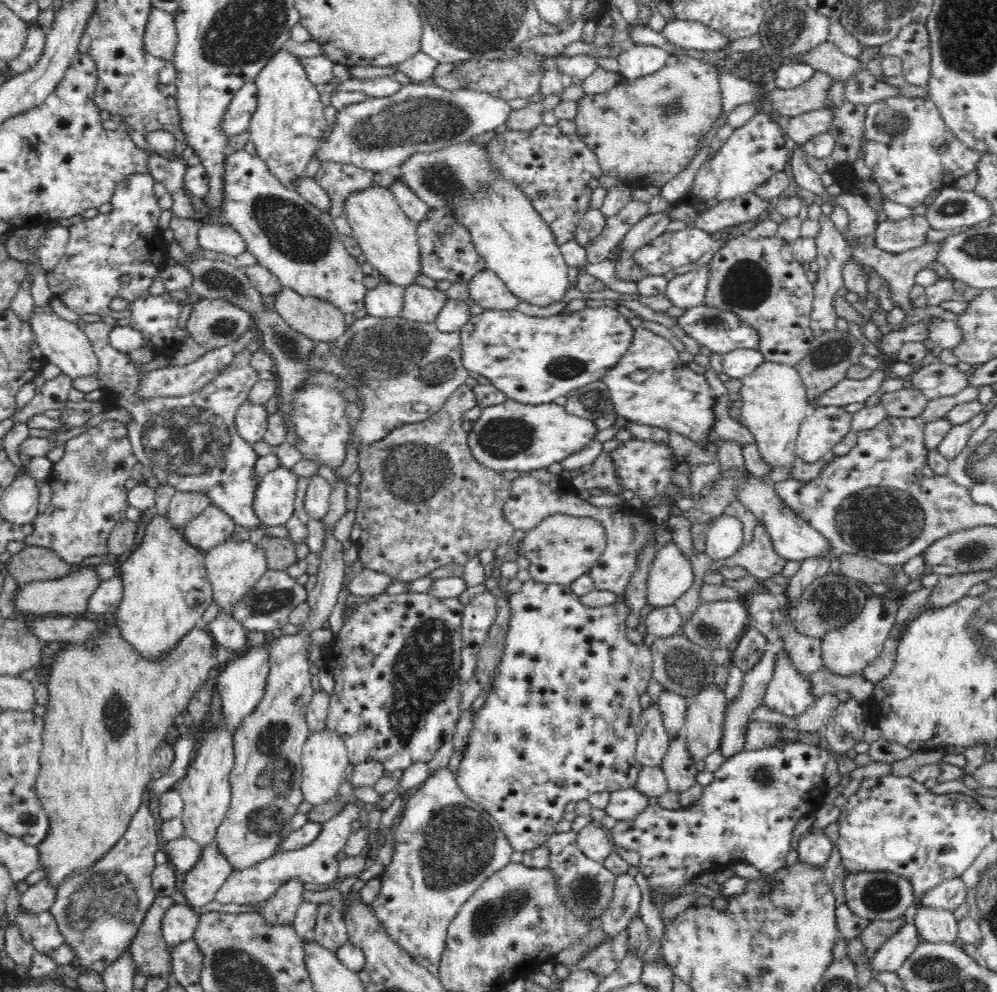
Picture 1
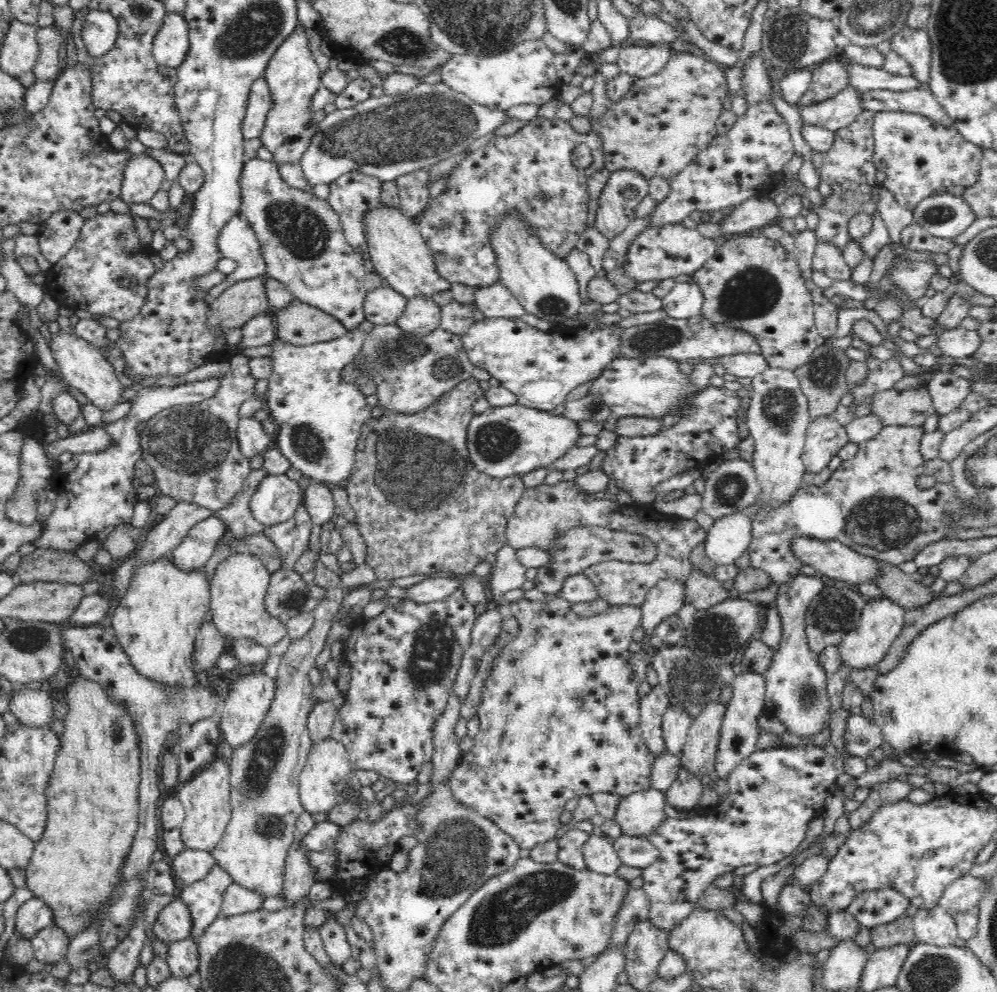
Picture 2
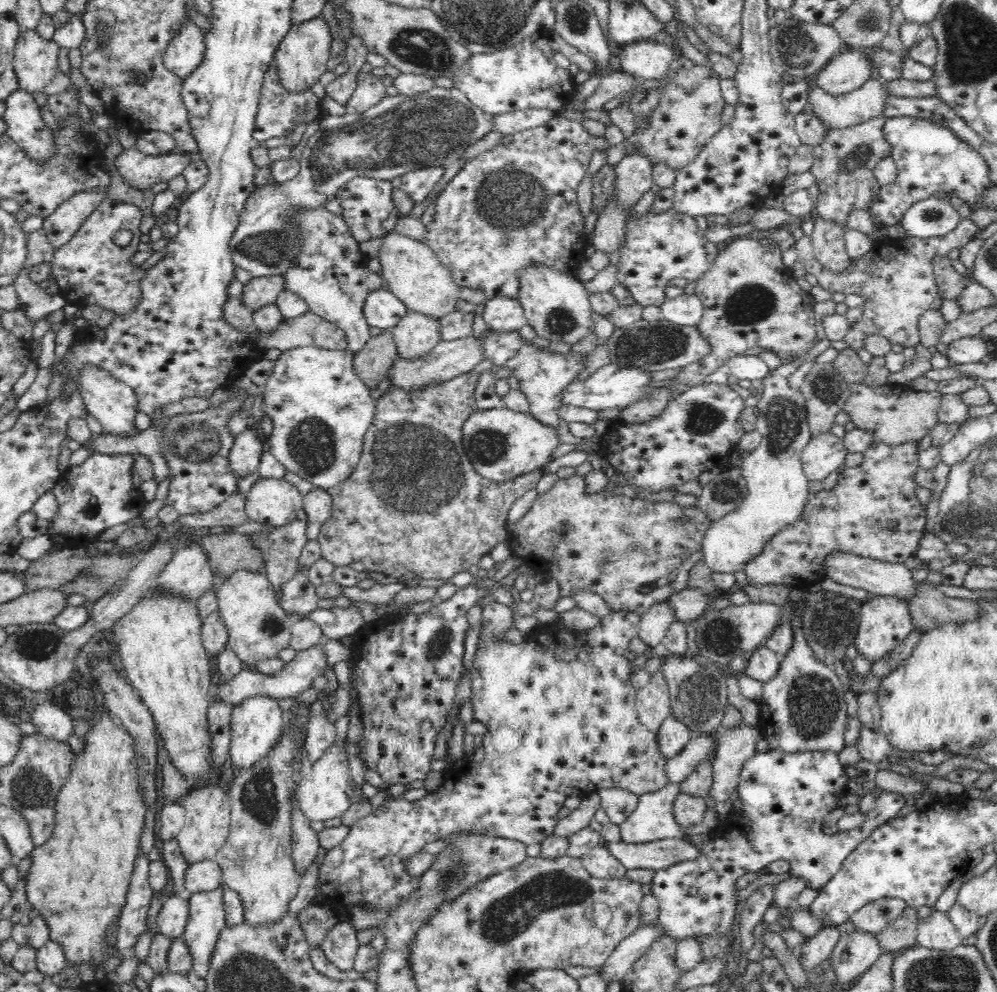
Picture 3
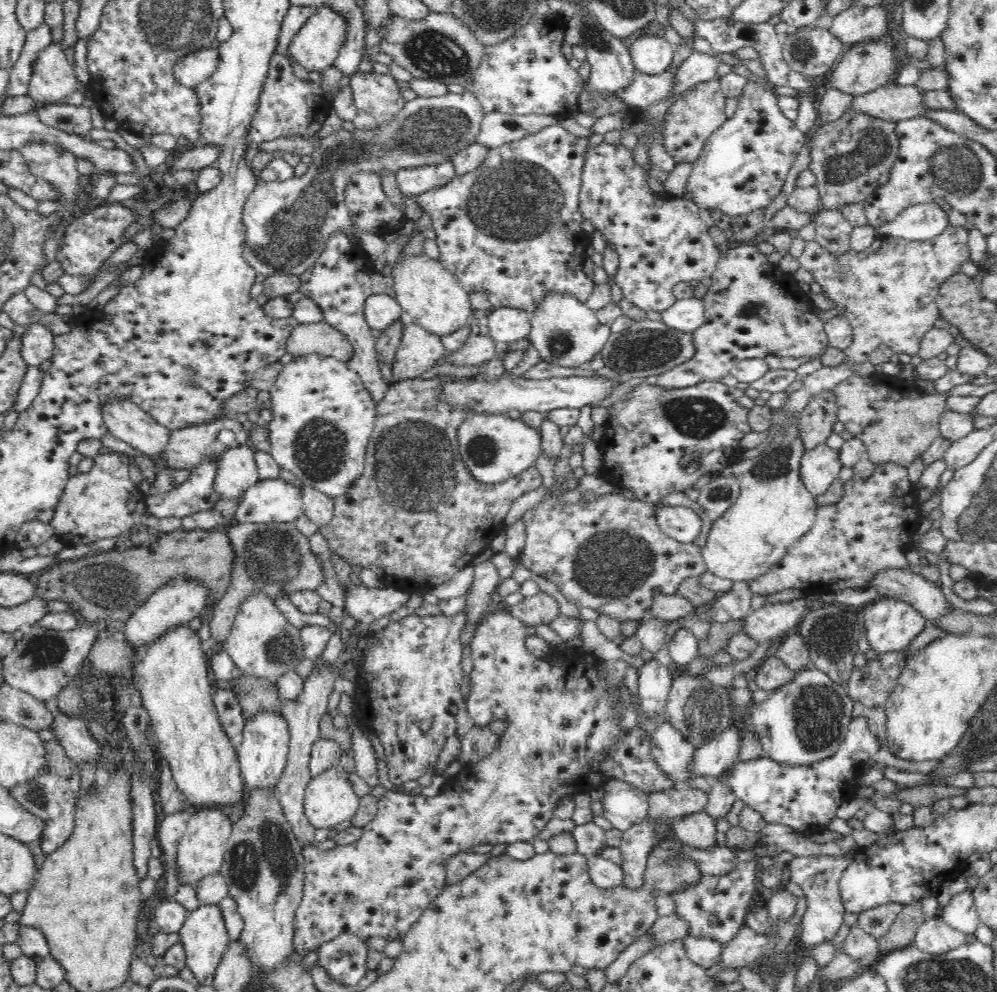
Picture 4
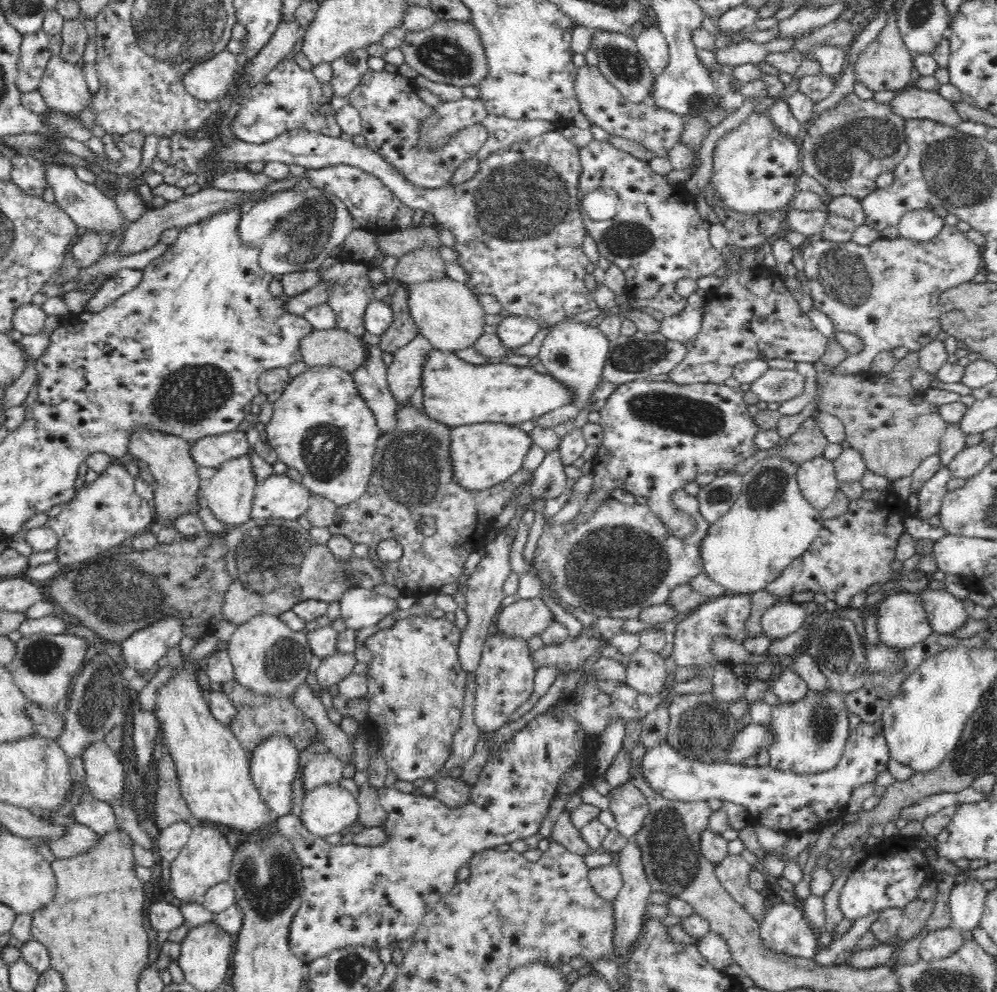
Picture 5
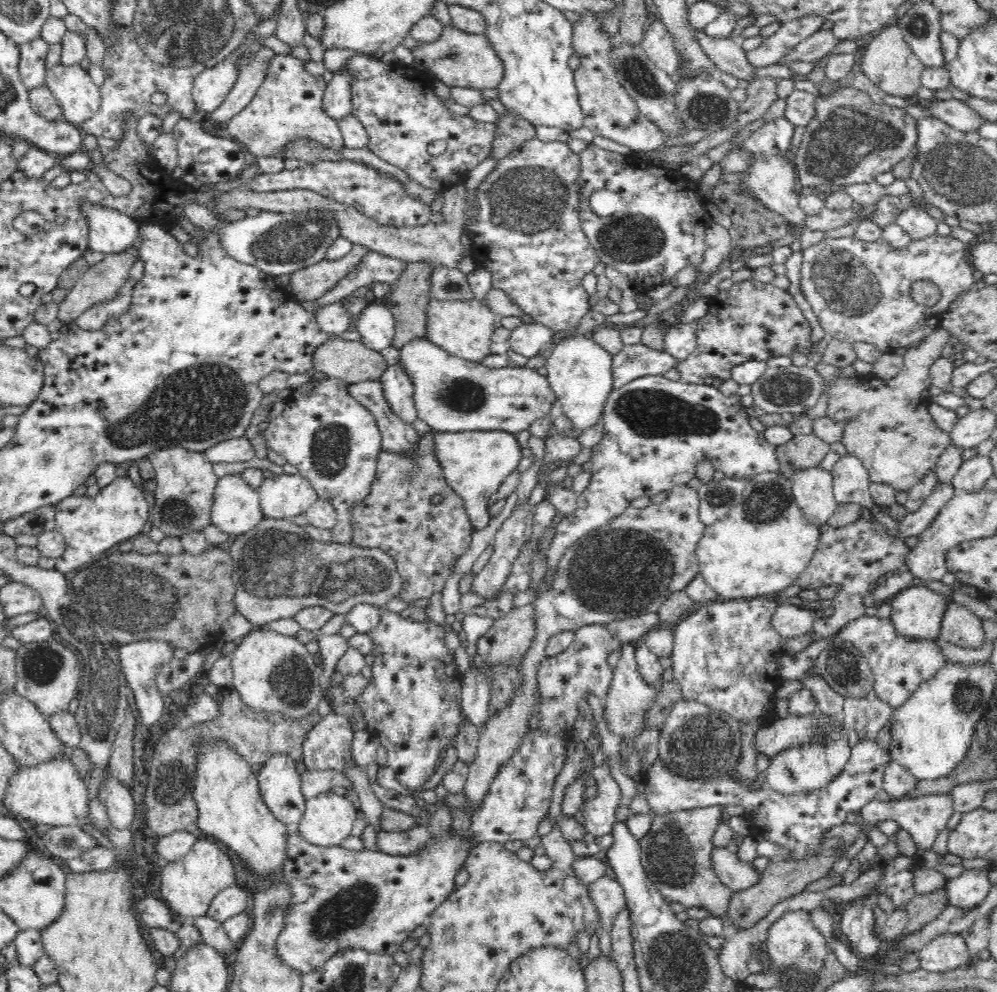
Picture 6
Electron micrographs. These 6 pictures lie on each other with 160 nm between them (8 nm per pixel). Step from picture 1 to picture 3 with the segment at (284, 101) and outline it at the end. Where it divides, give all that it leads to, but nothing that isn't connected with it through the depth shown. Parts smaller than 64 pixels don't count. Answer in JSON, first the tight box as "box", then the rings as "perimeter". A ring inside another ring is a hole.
{"box":[274,15,332,96],"perimeter":[[[323,15],[311,18],[296,26],[289,28],[288,34],[280,42],[274,56],[277,72],[282,87],[290,94],[300,96],[302,91],[311,88],[312,84],[319,82],[320,76],[326,73],[326,62],[330,58],[332,34]]]}

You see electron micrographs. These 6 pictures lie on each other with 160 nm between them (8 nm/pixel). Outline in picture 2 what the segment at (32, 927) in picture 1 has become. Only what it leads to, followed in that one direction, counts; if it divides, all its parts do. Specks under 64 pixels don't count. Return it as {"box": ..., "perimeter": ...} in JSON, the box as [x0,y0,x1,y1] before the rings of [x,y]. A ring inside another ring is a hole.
{"box":[30,923,70,965],"perimeter":[[[53,923],[52,926],[40,930],[30,941],[36,960],[42,964],[54,965],[65,959],[70,938]]]}

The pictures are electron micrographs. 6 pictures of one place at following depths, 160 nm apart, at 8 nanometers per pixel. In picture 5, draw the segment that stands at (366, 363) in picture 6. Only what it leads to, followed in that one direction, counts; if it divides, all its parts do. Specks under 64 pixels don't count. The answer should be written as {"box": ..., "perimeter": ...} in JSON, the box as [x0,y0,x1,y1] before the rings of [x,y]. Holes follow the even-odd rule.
{"box":[301,328,369,373],"perimeter":[[[338,328],[316,330],[301,343],[303,361],[309,368],[337,366],[355,373],[369,358],[363,340]]]}

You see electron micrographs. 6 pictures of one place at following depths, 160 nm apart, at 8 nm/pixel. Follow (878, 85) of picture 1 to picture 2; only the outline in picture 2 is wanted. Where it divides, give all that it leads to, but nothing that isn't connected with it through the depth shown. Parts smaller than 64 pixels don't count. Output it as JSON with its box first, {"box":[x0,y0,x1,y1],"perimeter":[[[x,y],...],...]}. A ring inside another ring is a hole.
{"box":[860,85,954,127],"perimeter":[[[925,85],[914,90],[902,92],[892,90],[868,90],[860,94],[863,110],[871,110],[875,113],[888,111],[909,112],[921,114],[941,124],[954,127],[954,121],[946,113],[946,109],[933,92]]]}

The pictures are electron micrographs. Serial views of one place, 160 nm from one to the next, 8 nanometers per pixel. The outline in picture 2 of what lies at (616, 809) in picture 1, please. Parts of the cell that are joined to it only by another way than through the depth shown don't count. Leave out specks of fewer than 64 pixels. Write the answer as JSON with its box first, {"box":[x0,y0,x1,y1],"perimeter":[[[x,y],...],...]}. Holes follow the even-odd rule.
{"box":[614,788,667,837],"perimeter":[[[650,788],[648,791],[634,792],[623,798],[614,820],[621,827],[622,835],[648,837],[667,820],[666,804],[666,794],[656,788]]]}

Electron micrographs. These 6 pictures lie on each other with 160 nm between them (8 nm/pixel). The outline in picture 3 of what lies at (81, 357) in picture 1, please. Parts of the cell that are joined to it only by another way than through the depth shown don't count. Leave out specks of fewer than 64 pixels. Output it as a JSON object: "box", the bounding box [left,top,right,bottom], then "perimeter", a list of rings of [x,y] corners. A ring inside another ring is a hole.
{"box":[80,364,140,436],"perimeter":[[[86,364],[80,378],[80,395],[84,399],[88,413],[100,422],[105,434],[136,436],[140,432],[135,422],[139,402],[134,389],[111,376],[107,370]]]}

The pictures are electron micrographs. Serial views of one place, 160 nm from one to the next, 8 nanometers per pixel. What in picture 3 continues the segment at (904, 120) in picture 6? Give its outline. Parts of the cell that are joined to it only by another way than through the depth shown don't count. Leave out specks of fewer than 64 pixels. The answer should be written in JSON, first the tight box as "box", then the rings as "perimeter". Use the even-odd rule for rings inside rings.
{"box":[810,116,892,230],"perimeter":[[[886,116],[870,118],[854,126],[837,129],[827,127],[826,136],[821,143],[813,146],[815,159],[810,170],[816,177],[816,210],[818,216],[844,226],[848,230],[848,215],[853,210],[870,210],[875,194],[879,193],[881,184],[874,176],[874,168],[880,160],[890,157],[892,145],[884,135]]]}

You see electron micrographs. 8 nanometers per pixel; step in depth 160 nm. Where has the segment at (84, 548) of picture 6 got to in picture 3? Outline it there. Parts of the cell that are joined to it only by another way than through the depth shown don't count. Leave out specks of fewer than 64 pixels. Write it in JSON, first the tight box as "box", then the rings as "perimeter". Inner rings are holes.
{"box":[47,453,147,548],"perimeter":[[[91,453],[81,465],[70,466],[60,474],[60,480],[53,488],[58,512],[47,533],[56,548],[85,548],[108,528],[141,516],[147,501],[132,482],[134,461],[135,454],[130,453]]]}

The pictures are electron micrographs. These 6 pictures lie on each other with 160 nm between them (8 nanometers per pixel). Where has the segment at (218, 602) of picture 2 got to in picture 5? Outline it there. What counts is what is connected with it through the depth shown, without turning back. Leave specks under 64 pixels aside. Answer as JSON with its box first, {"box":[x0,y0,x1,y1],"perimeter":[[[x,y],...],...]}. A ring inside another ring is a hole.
{"box":[227,614,314,700],"perimeter":[[[258,614],[252,616],[248,622],[237,625],[232,638],[228,640],[227,648],[235,680],[244,688],[256,694],[267,694],[294,700],[296,686],[306,682],[310,672],[310,662],[314,653],[308,644],[307,635],[303,631],[288,628],[278,616]]]}

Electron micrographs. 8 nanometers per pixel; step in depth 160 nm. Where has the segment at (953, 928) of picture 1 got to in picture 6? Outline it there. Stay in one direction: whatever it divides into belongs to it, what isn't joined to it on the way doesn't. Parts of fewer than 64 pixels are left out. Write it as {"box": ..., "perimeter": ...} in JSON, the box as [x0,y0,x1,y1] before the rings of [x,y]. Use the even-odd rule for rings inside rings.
{"box":[915,934,968,972],"perimeter":[[[940,934],[915,953],[919,966],[928,972],[946,972],[966,965],[968,947],[959,934]]]}

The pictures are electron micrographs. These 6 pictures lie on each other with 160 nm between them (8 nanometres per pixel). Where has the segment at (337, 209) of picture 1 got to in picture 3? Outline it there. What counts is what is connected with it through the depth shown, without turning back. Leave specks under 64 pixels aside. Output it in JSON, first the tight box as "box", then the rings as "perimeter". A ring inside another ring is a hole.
{"box":[338,176,399,243],"perimeter":[[[358,176],[346,182],[338,190],[338,200],[343,208],[343,217],[354,238],[360,243],[364,240],[378,238],[388,234],[399,217],[399,212],[392,203],[391,181],[378,180],[374,177]]]}

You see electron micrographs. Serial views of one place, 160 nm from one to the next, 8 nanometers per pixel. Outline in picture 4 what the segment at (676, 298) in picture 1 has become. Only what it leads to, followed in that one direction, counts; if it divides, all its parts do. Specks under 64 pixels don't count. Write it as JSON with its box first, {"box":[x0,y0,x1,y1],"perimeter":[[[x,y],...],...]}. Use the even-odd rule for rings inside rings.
{"box":[661,297,705,334],"perimeter":[[[695,297],[677,300],[662,313],[661,322],[670,329],[693,334],[705,324],[703,300]]]}

